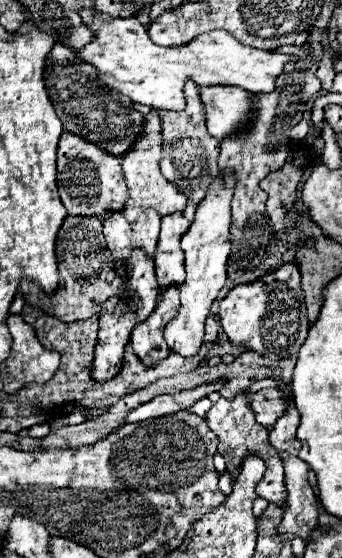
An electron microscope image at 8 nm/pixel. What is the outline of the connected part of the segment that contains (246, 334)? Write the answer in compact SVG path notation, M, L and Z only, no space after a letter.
M287 262L263 274L261 280L233 286L229 294L219 302L219 318L225 334L233 344L249 344L251 350L271 360L297 354L309 330L297 266Z

